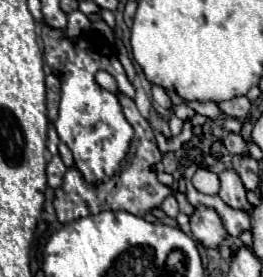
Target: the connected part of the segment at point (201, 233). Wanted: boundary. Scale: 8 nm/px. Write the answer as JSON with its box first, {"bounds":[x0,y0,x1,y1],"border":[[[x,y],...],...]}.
{"bounds":[191,207,227,247],"border":[[[197,207],[191,221],[191,233],[205,245],[205,247],[219,247],[219,243],[225,239],[227,231],[219,219],[219,215],[211,207]]]}

